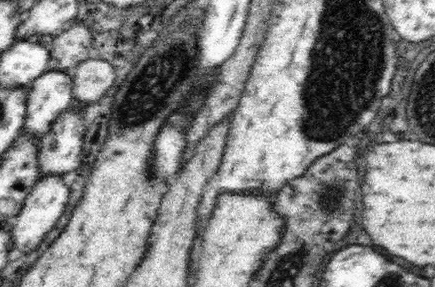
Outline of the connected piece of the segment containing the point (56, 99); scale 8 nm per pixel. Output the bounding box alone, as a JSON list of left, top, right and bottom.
[22,70,74,139]

